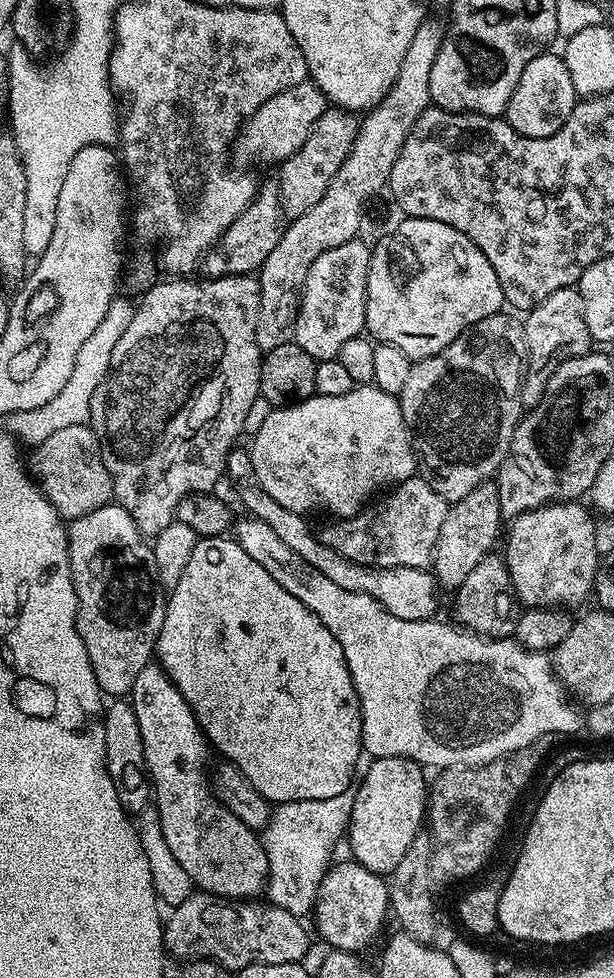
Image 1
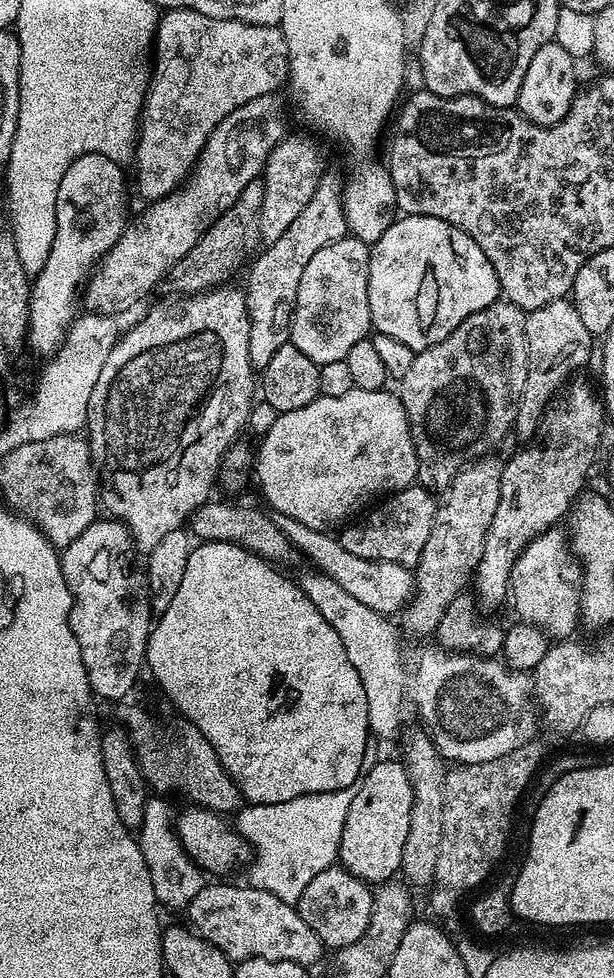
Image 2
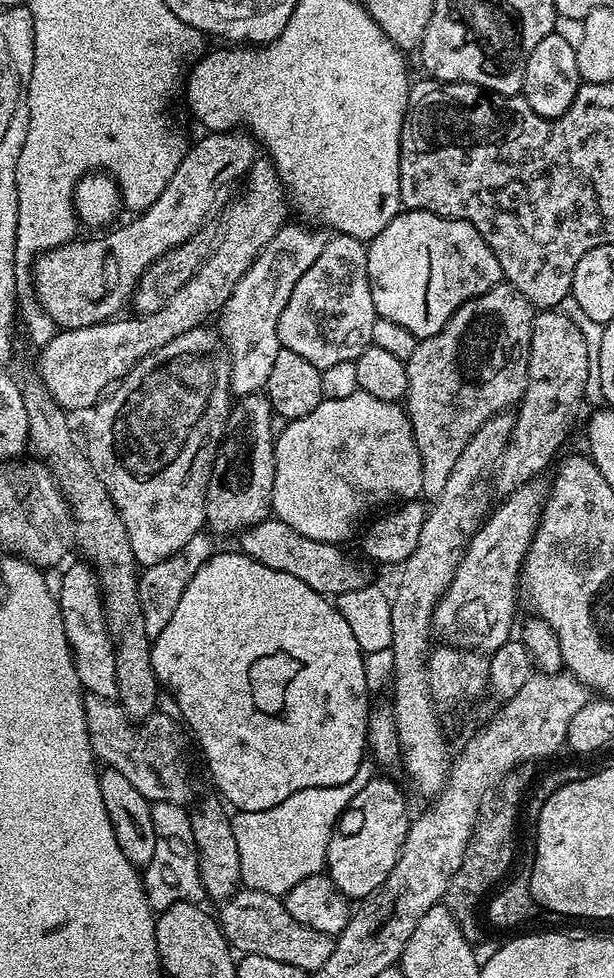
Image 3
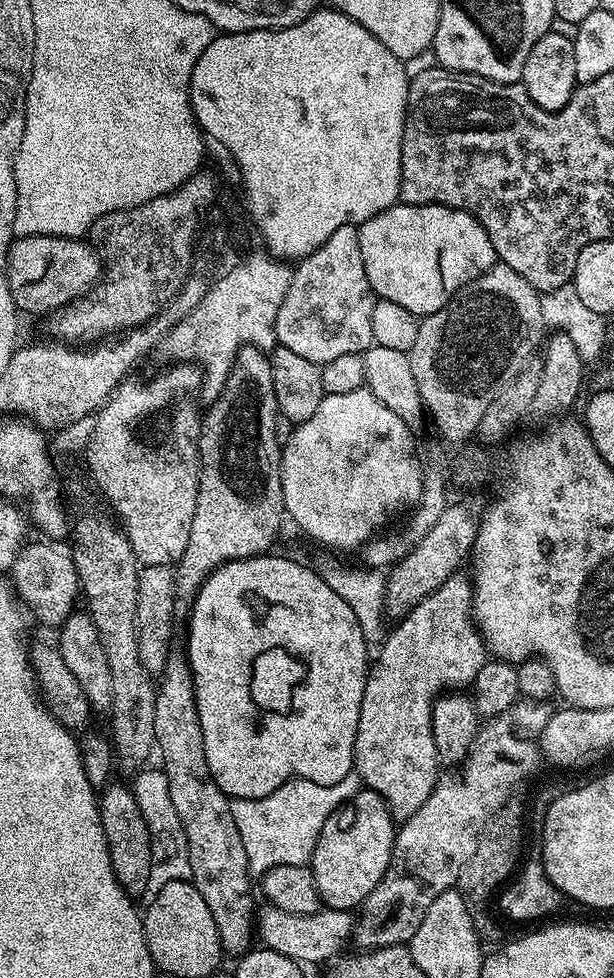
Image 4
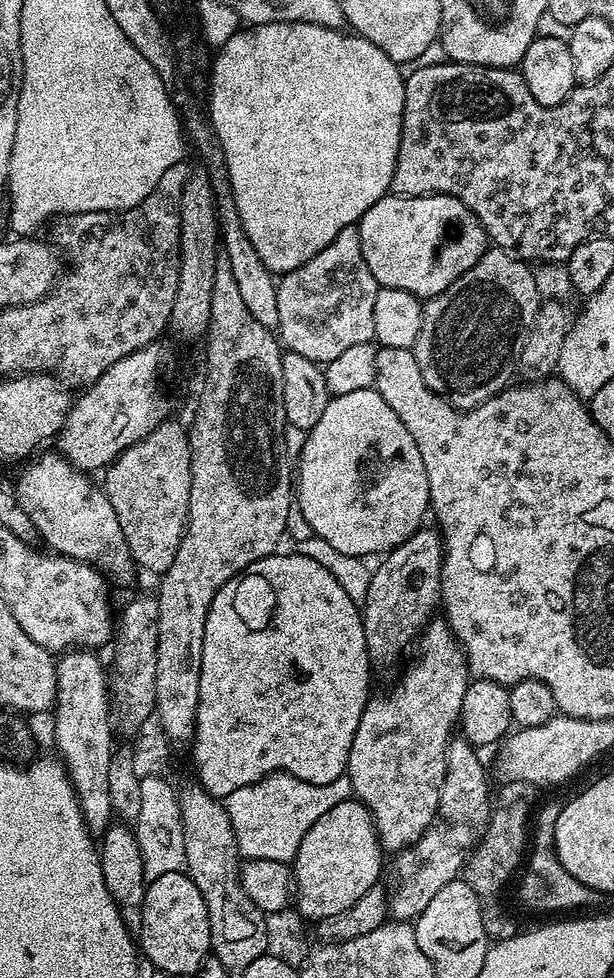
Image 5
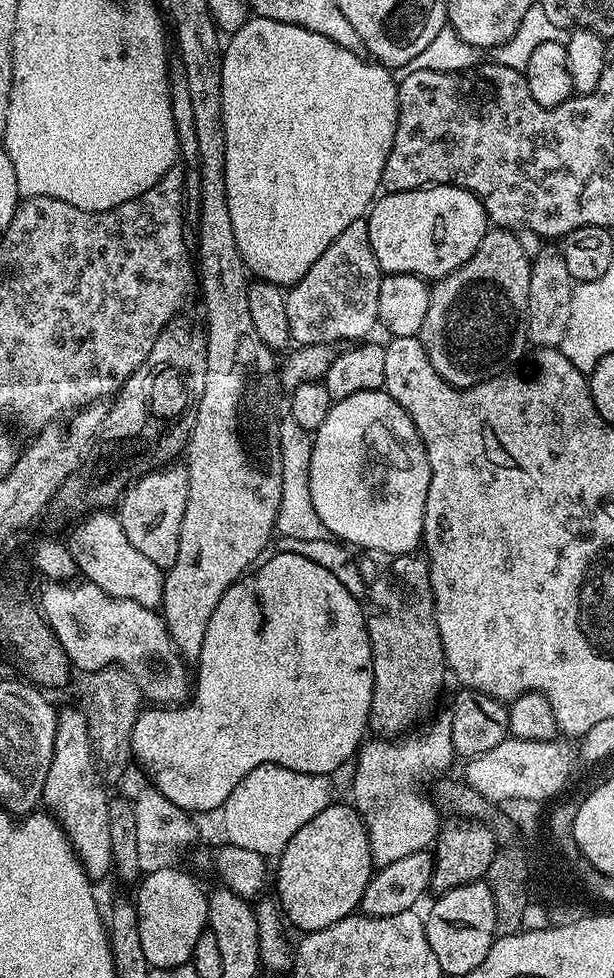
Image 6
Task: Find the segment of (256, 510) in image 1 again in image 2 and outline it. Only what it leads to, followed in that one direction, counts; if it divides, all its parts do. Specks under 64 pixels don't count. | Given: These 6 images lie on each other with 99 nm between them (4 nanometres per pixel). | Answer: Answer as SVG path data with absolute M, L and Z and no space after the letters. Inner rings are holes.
M281 512L275 513L274 519L278 529L292 544L293 549L299 555L301 552L306 559L310 560L315 571L321 572L324 576L334 578L334 582L338 582L338 586L342 586L342 590L346 590L346 594L350 594L350 598L358 598L358 602L362 602L362 606L370 606L370 610L380 612L383 616L391 617L393 615L392 612L395 612L395 614L399 613L412 600L414 572L411 567L398 562L382 562L381 560L371 560L370 558L358 558L358 554L350 554L350 550L346 550L346 546L342 546L339 538L335 535L331 536L331 531L322 528L311 528Z

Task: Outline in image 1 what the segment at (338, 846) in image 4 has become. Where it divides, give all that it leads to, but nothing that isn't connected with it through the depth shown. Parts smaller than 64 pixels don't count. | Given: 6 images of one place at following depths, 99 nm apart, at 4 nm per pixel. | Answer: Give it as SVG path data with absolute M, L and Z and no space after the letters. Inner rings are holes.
M378 756L371 761L372 765L359 777L354 788L354 806L352 816L348 819L346 844L352 847L351 859L356 860L366 870L381 874L391 874L394 866L402 862L406 850L414 842L416 836L421 835L420 823L426 820L426 805L430 800L430 788L424 785L425 769L414 760L407 760L404 756Z

